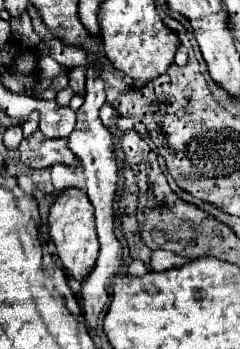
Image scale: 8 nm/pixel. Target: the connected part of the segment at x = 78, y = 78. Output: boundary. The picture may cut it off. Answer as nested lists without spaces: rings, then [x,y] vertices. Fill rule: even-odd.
[[[81,67],[69,71],[69,87],[77,95],[85,95],[85,71],[81,71]]]

